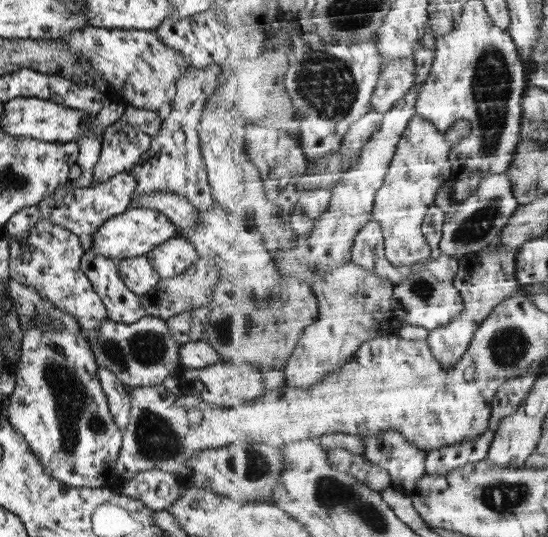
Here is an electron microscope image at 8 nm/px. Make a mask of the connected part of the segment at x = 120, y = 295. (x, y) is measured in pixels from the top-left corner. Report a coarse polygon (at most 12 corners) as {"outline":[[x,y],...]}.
{"outline":[[88,250],[80,271],[108,320],[132,324],[148,315],[120,281],[118,264]]}

